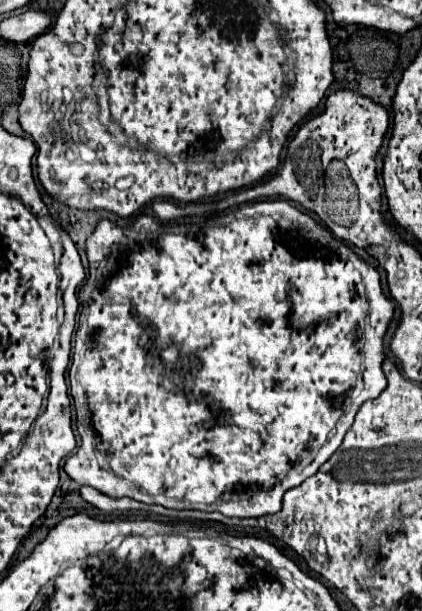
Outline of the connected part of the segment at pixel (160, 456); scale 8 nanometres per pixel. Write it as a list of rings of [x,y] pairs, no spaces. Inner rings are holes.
[[[286,199],[246,203],[224,215],[204,219],[192,227],[192,239],[184,235],[184,221],[160,223],[152,215],[142,215],[132,227],[116,227],[112,221],[100,219],[94,233],[86,239],[86,255],[90,261],[90,273],[80,287],[84,325],[80,327],[74,361],[68,369],[70,395],[76,407],[76,429],[82,445],[64,465],[64,471],[78,485],[94,487],[112,499],[130,497],[140,503],[156,503],[168,509],[218,511],[226,517],[272,515],[282,509],[282,495],[288,489],[314,475],[322,463],[332,457],[350,429],[360,405],[368,399],[376,399],[388,385],[382,371],[386,359],[384,335],[394,319],[394,303],[384,295],[380,273],[364,263],[344,241],[336,239],[330,229]],[[156,243],[170,243],[170,249],[160,251],[152,247],[146,251],[148,245]],[[98,455],[106,457],[106,469],[98,463]]]

